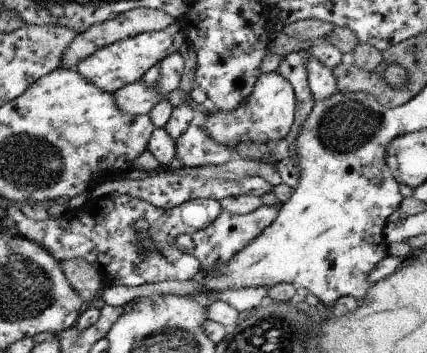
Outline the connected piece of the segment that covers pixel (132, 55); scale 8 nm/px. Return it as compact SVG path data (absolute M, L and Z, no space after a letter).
M176 19L174 24L170 24L164 30L154 30L137 36L130 36L96 50L92 56L84 58L75 71L80 72L86 80L93 81L94 84L105 89L106 92L116 94L123 87L139 82L150 68L161 63L168 56L174 55L174 52L179 52L180 47L185 42L182 27L179 20Z

